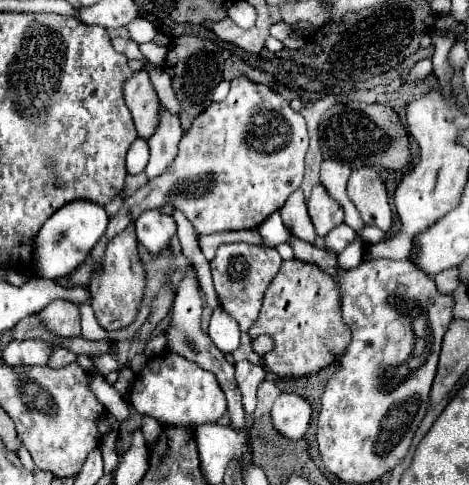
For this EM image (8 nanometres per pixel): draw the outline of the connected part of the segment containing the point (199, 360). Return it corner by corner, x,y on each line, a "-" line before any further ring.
188,261
186,273
184,273
182,281
178,283
178,291
176,291
176,299
174,299
174,309
172,309
170,323
168,323
168,327
164,329
164,335
166,335
166,351
184,355
186,359
194,361
194,363
200,365
202,369
214,373
216,379
218,379
218,383
220,383
220,387
222,387
222,391
224,391
224,395
226,395
226,401
228,401
230,427
236,429
236,431
246,431
246,429
248,429
248,423
246,423
246,415
244,415
244,409
242,409
238,385
236,385
236,379
234,379
234,365
230,365
230,363
226,361
224,353
212,343
212,339
208,337
208,333
202,331
202,325
200,325
202,307
204,307
204,301
202,301
202,297
200,297
200,285
198,285
196,267
194,267
192,261

